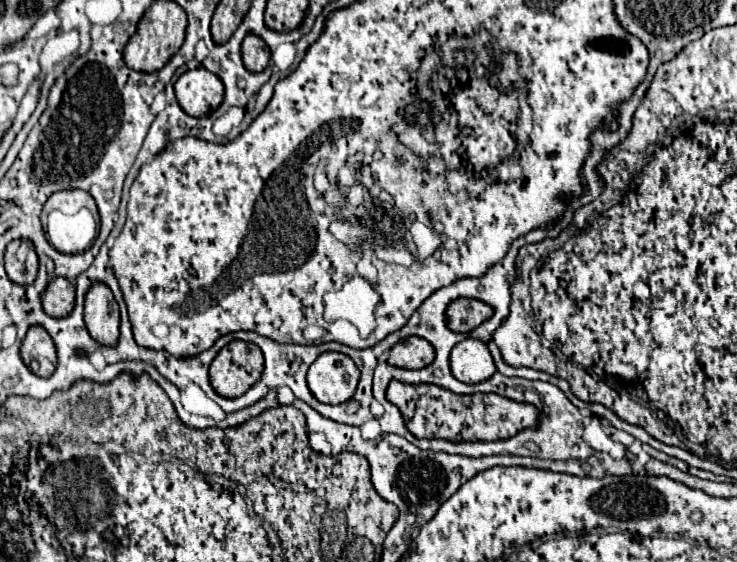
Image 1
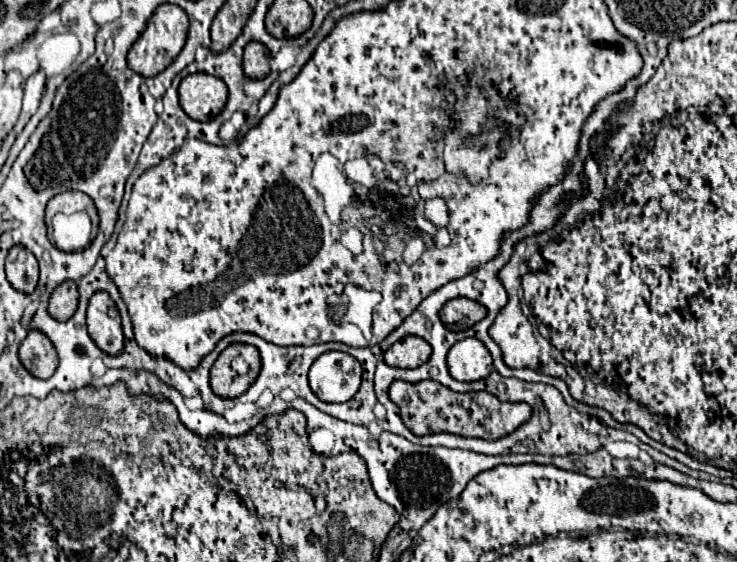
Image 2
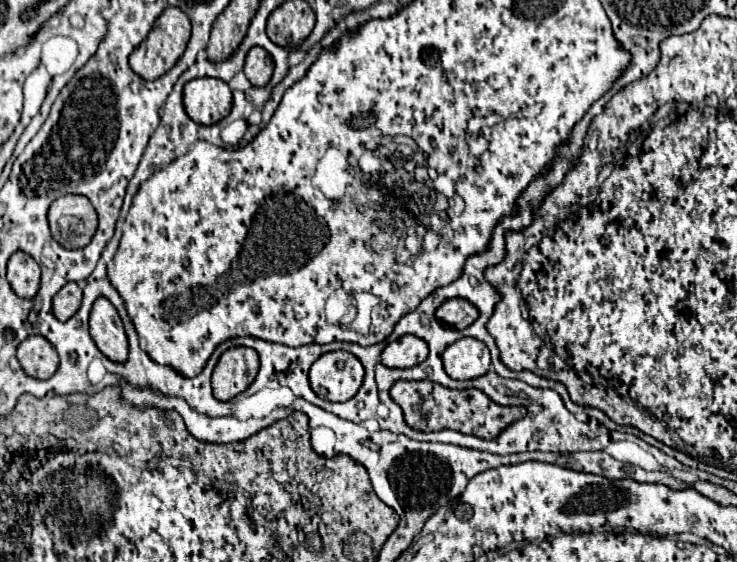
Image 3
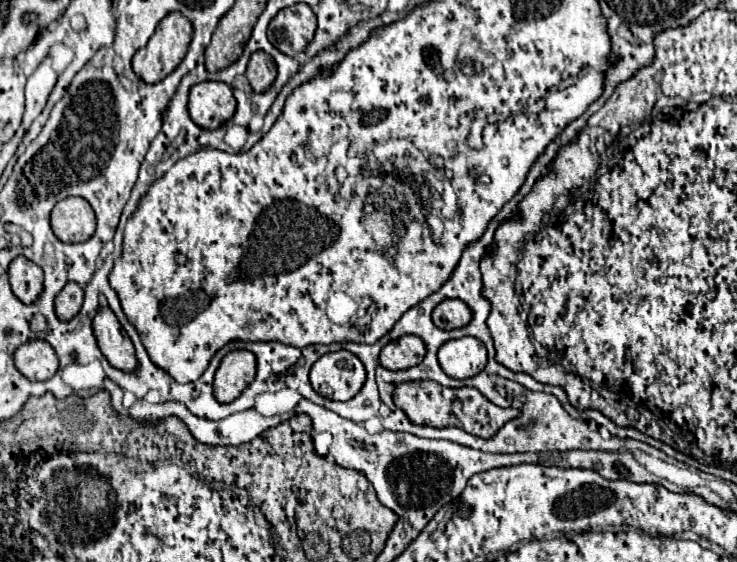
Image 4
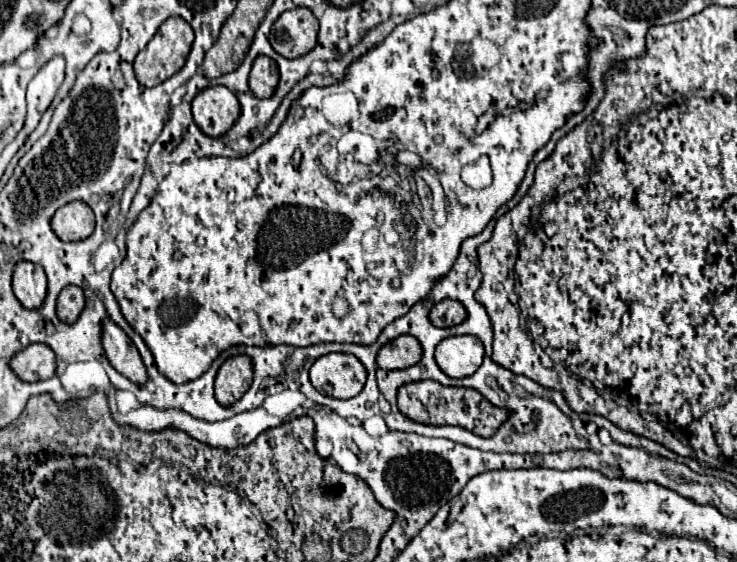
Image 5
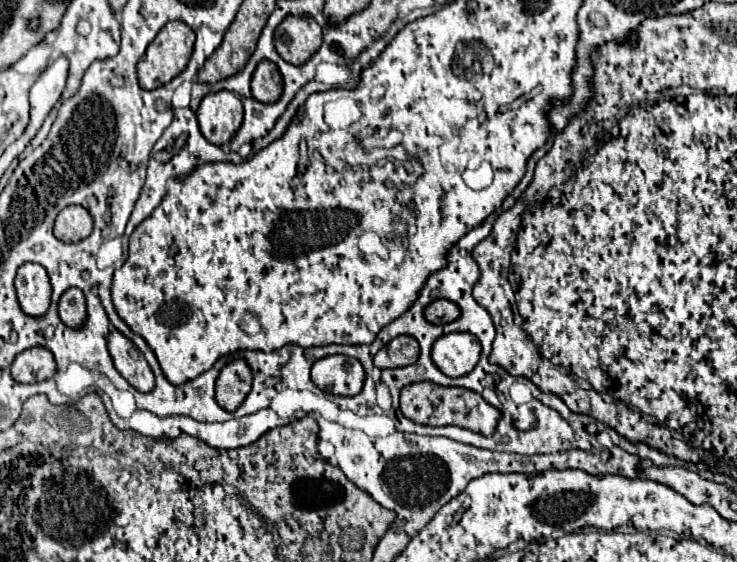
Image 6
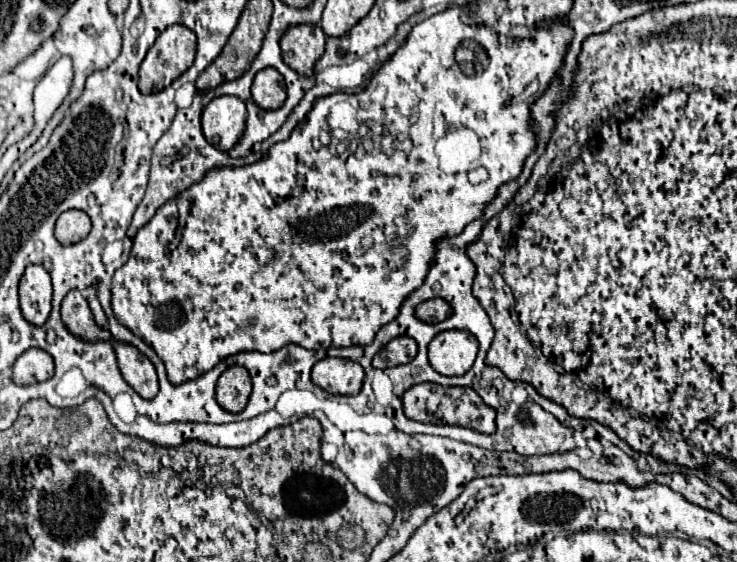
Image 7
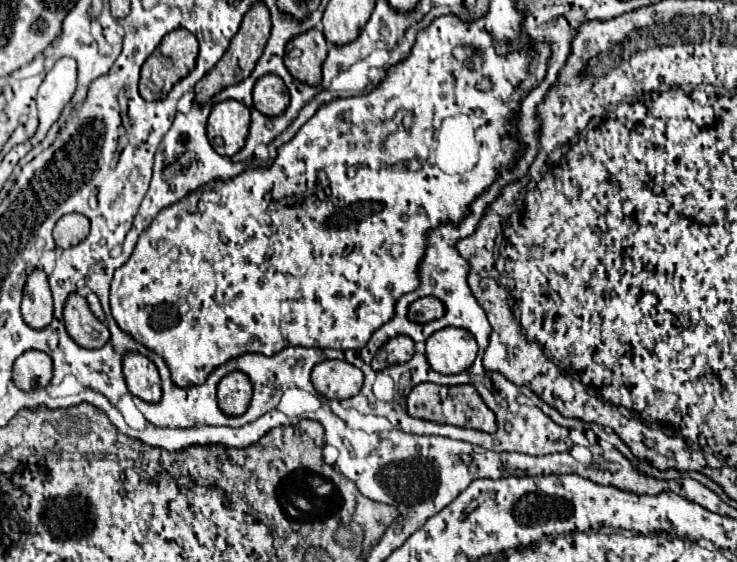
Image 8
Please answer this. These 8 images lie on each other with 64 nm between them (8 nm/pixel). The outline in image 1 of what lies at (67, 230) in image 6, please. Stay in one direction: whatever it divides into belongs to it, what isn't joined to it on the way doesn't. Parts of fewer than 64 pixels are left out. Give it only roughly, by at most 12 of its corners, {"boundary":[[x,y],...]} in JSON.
{"boundary":[[84,190],[54,192],[42,210],[42,224],[52,210],[74,214],[88,208],[98,222],[94,198]]}

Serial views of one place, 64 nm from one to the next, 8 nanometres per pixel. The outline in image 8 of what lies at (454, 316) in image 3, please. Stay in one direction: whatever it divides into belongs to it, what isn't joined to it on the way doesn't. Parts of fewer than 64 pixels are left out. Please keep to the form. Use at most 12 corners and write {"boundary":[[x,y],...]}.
{"boundary":[[432,296],[408,308],[410,322],[432,322],[444,314],[444,304]]}

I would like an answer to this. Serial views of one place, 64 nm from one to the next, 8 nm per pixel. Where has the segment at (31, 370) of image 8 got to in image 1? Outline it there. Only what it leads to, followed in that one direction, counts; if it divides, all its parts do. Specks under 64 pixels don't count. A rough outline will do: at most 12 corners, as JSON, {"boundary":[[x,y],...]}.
{"boundary":[[32,326],[20,346],[36,376],[56,370],[56,348],[42,326]]}

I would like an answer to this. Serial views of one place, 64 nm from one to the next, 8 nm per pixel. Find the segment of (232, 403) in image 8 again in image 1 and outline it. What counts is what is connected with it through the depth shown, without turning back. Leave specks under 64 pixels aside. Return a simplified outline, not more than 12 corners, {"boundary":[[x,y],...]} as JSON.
{"boundary":[[234,340],[212,360],[210,384],[238,398],[258,382],[264,358]]}

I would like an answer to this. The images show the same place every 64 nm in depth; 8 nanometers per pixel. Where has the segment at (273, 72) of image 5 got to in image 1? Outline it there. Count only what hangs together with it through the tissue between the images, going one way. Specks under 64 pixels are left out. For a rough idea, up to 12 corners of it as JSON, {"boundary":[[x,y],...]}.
{"boundary":[[258,36],[242,42],[242,62],[248,72],[262,72],[270,48]]}

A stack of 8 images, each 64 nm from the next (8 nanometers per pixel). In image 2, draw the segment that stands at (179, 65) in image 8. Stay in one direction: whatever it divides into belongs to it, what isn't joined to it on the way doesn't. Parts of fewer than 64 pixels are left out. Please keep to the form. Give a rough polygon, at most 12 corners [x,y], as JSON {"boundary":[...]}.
{"boundary":[[162,4],[128,52],[144,78],[164,72],[188,38],[188,16]]}

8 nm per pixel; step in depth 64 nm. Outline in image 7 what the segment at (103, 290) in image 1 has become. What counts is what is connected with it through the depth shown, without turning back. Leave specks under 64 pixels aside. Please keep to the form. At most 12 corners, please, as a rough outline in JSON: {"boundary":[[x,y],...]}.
{"boundary":[[116,344],[118,368],[136,394],[158,394],[154,364]]}

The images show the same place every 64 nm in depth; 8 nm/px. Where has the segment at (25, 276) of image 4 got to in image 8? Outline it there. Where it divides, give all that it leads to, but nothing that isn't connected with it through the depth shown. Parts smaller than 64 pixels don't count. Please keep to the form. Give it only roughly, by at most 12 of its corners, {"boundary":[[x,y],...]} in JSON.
{"boundary":[[46,274],[24,286],[22,318],[34,330],[54,318]]}

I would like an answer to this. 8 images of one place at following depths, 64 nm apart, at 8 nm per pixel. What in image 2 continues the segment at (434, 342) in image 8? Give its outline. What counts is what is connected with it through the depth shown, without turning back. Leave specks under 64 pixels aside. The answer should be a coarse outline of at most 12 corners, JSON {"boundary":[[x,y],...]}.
{"boundary":[[476,338],[448,350],[454,380],[482,380],[492,356]]}

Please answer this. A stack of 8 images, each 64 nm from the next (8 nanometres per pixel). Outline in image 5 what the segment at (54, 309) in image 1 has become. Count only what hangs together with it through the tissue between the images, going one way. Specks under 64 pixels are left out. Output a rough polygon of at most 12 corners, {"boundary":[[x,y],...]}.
{"boundary":[[66,286],[56,304],[58,318],[74,324],[84,310],[84,292]]}

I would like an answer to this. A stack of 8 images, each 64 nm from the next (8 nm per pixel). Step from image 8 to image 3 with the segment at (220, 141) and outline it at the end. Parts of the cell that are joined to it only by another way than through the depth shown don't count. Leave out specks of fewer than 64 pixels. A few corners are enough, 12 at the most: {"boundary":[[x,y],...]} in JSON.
{"boundary":[[216,78],[184,86],[184,108],[198,124],[232,110],[232,90]]}

